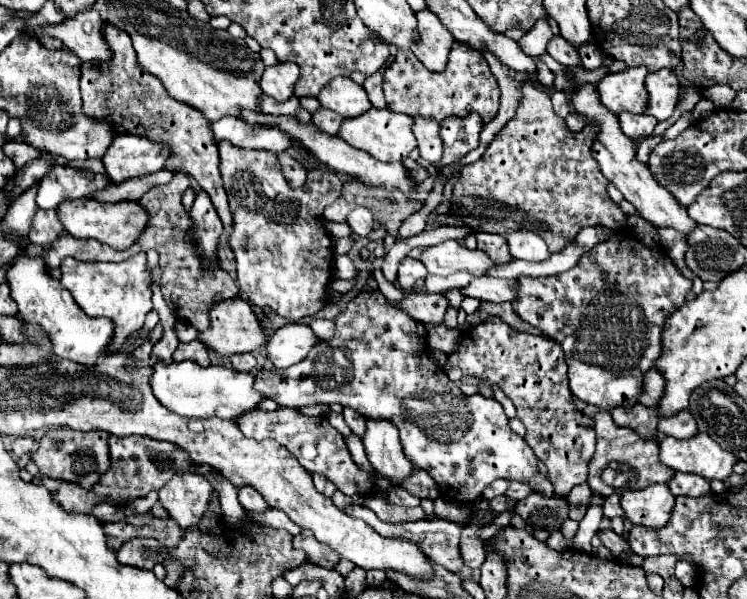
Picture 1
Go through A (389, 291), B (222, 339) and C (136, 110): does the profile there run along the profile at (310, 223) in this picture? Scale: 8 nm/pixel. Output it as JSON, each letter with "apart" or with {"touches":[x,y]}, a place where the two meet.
{"A":"apart","B":{"touches":[246,300]},"C":{"touches":[230,210]}}

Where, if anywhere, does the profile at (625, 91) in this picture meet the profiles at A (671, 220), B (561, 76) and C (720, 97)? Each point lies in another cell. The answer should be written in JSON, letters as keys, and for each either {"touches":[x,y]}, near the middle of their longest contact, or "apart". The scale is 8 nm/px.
{"A":{"touches":[601,102]},"B":{"touches":[602,78]},"C":"apart"}

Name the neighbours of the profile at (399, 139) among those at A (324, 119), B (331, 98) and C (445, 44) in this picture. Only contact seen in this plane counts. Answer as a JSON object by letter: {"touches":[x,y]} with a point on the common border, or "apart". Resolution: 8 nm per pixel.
{"A":{"touches":[340,127]},"B":{"touches":[359,114]},"C":"apart"}

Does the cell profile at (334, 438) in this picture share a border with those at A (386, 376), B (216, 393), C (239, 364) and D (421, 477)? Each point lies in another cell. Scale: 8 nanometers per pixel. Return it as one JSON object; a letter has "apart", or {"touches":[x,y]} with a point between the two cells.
{"A":{"touches":[289,407]},"B":{"touches":[246,413]},"C":"apart","D":"apart"}

